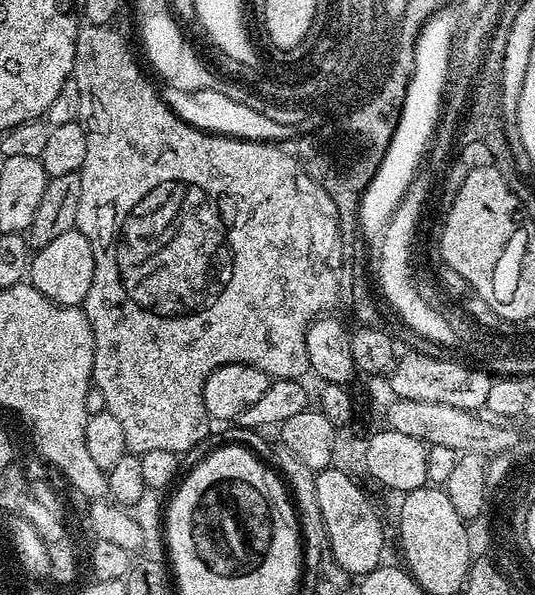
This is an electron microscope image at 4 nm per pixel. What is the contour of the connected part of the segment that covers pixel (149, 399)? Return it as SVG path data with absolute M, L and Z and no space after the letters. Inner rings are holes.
M107 26L78 27L75 35L75 69L73 77L77 92L81 92L81 108L78 121L81 123L87 147L83 166L77 172L81 190L75 226L89 240L93 248L93 284L81 307L91 325L91 335L95 345L95 359L91 365L94 389L99 389L103 397L106 413L121 420L125 431L125 444L132 454L142 456L145 452L173 452L180 456L207 438L213 419L205 408L205 380L219 366L241 363L255 366L265 372L268 379L302 379L311 365L309 352L305 352L305 336L311 323L320 317L331 305L336 305L340 297L339 279L336 271L324 265L313 254L309 236L308 217L301 202L301 192L297 192L297 162L275 144L262 147L260 154L247 154L248 143L242 137L228 138L222 134L212 134L198 130L183 122L163 103L160 91L151 87L151 82L139 71L127 42L115 30Z

